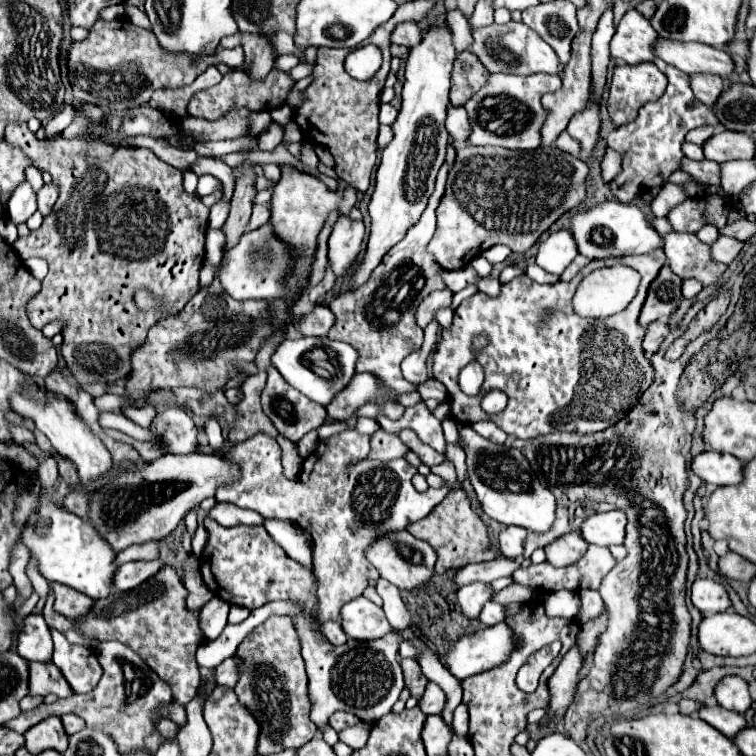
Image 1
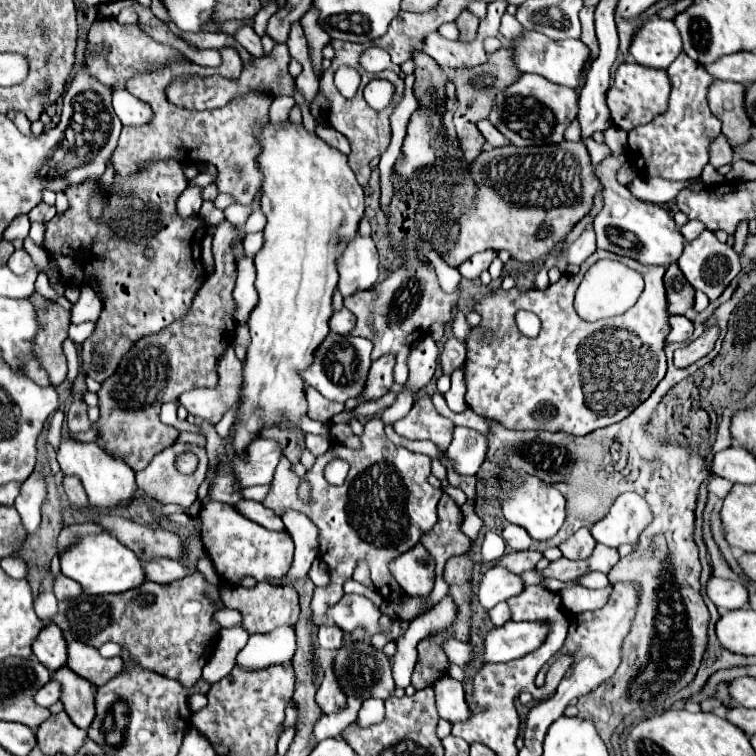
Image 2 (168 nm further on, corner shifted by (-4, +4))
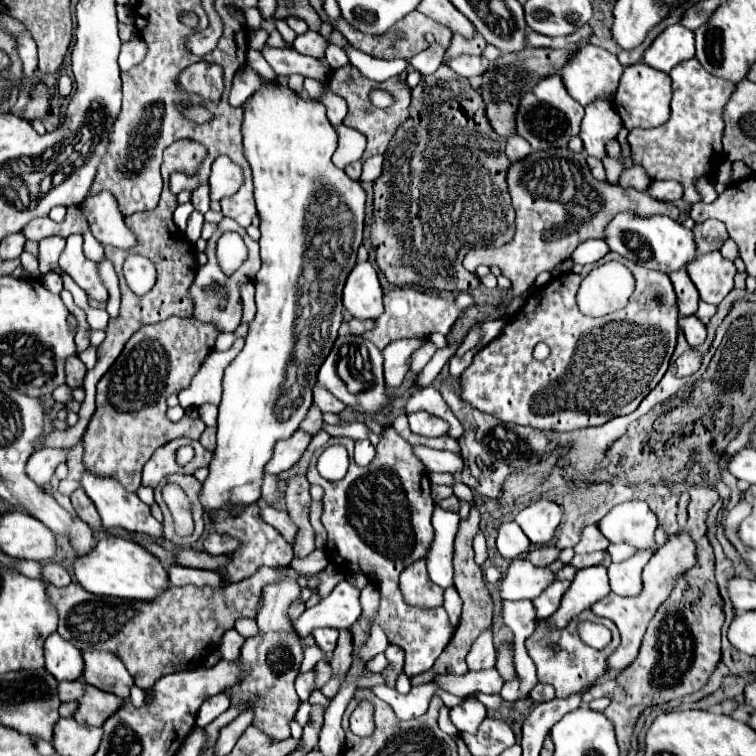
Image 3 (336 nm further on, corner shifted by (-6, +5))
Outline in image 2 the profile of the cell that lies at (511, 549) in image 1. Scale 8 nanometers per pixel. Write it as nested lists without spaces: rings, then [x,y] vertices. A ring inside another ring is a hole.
[[[506,525],[502,531],[502,539],[506,541],[506,547],[510,551],[526,551],[532,547],[530,535],[518,525]]]

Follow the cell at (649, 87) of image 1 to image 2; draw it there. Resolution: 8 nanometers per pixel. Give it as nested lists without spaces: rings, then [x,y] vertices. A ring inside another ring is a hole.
[[[622,63],[614,73],[614,85],[608,91],[608,107],[612,113],[612,121],[616,127],[624,131],[632,131],[644,123],[650,123],[654,117],[662,115],[668,107],[670,81],[666,71],[650,69],[638,63]]]

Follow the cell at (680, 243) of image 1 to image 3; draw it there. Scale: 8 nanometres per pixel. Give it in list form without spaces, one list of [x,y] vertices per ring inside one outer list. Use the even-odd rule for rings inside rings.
[[[718,250],[698,254],[686,266],[690,280],[700,292],[700,298],[708,304],[720,304],[734,288],[736,268],[732,260],[726,260]]]

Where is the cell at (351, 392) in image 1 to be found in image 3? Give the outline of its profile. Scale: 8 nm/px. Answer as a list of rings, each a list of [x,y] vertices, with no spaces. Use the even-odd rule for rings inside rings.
[[[414,338],[414,340],[398,340],[398,342],[392,342],[390,346],[386,346],[386,350],[382,352],[386,386],[398,388],[402,384],[402,380],[410,368],[410,356],[422,344],[424,344],[424,340]]]

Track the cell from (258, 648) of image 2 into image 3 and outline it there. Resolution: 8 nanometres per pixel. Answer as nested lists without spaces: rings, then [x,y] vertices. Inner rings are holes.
[[[344,580],[326,598],[322,598],[320,604],[304,610],[300,618],[292,620],[292,626],[300,642],[304,642],[304,638],[314,628],[320,628],[320,626],[348,630],[362,612],[358,596],[360,596],[360,590]]]

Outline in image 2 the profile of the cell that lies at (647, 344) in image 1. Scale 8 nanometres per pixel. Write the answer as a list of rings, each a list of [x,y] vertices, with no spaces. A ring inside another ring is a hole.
[[[672,315],[670,317],[670,325],[672,325],[672,331],[670,331],[668,339],[666,339],[668,343],[672,343],[672,341],[686,341],[694,333],[694,325],[686,317]]]

